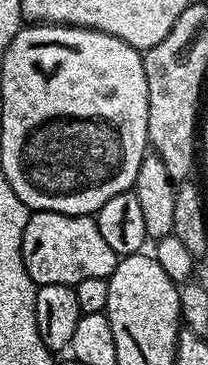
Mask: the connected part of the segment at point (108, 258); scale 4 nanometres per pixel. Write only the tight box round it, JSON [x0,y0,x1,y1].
[22,210,118,287]

